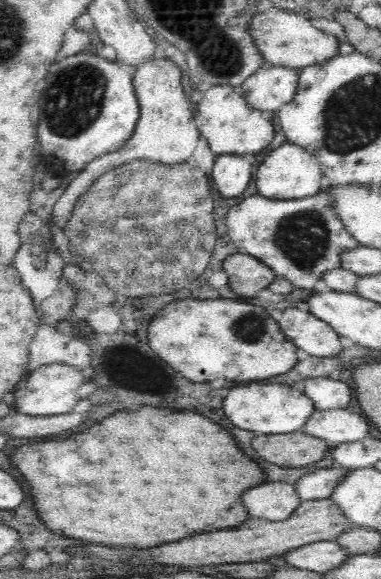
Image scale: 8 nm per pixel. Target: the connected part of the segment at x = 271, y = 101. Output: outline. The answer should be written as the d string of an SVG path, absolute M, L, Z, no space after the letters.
M265 64L241 85L242 95L244 95L244 99L249 106L254 105L256 109L266 115L276 113L284 103L292 99L297 88L298 78L297 70L282 66L267 66Z

